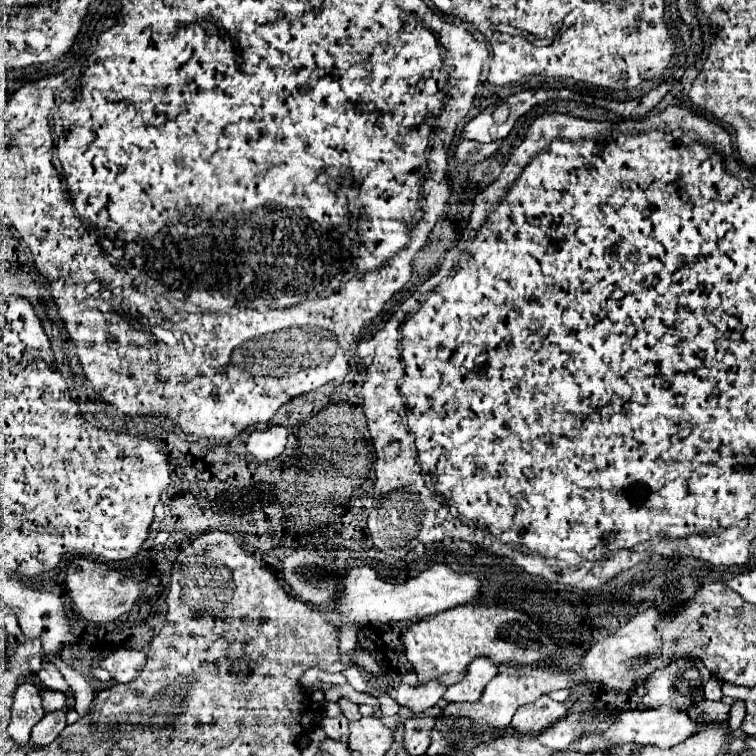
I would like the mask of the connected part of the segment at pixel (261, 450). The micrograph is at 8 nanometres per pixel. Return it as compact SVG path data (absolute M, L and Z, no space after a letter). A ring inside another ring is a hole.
M273 425L267 431L251 431L247 437L247 451L255 457L255 461L269 461L283 453L287 445L289 429L281 425Z

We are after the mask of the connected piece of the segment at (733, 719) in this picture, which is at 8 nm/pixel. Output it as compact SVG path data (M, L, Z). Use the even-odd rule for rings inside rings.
M736 700L730 710L730 718L728 721L729 731L734 731L741 726L745 716L745 704L741 700Z

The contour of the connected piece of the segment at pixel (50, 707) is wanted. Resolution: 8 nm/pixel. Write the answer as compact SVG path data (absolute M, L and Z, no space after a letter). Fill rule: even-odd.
M41 691L41 699L43 699L43 709L49 711L57 711L67 707L67 695L65 693L57 693L57 691Z

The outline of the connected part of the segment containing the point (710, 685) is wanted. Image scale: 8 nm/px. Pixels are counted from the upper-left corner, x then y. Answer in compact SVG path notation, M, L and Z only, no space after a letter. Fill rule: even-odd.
M712 676L703 686L705 697L712 701L719 701L722 697L721 685L721 681Z

